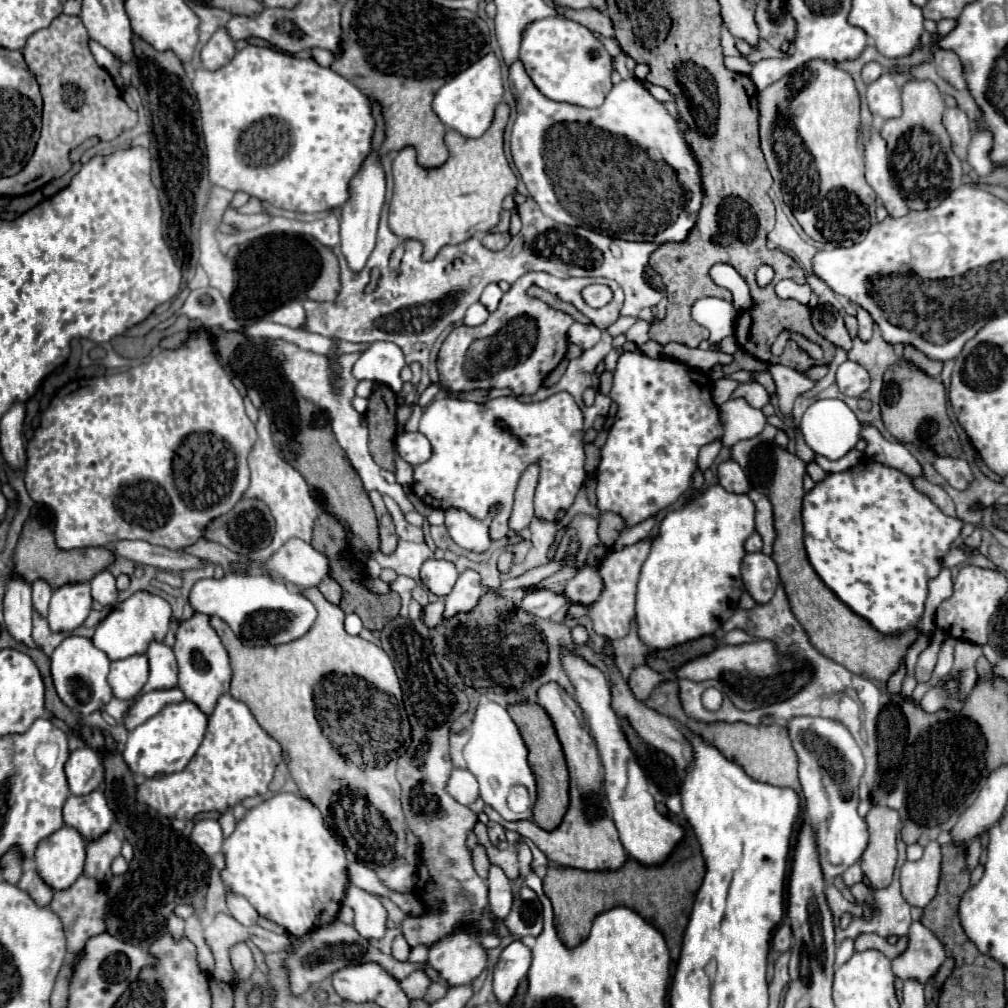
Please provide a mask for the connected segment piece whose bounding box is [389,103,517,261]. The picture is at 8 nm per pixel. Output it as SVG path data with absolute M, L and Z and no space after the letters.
M499 103L491 127L481 137L467 139L449 129L445 135L449 159L439 169L423 169L411 147L397 153L393 161L395 191L389 207L389 227L401 241L419 241L423 245L423 261L431 261L441 247L459 245L479 231L491 231L499 223L501 203L517 187L517 177L503 153L507 119L509 105Z

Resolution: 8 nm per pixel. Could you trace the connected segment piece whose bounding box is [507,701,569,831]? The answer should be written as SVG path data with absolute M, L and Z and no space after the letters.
M527 701L513 703L513 705L507 705L507 711L521 729L521 735L529 747L529 763L537 777L537 801L533 807L533 821L539 827L543 827L543 831L553 831L555 827L559 827L569 807L569 771L563 755L563 747L555 733L553 721L545 713L545 709L539 707L537 703L535 705Z

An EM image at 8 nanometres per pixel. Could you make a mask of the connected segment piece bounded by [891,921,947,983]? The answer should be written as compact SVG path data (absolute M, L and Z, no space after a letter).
M919 921L911 923L907 937L907 949L891 961L891 969L903 981L909 977L927 983L927 979L931 979L945 961L945 949L941 941Z

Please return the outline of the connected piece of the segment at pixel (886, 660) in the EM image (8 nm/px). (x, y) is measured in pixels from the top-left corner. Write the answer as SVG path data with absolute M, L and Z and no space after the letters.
M777 447L777 465L775 465L775 477L767 491L769 501L773 503L775 511L775 551L773 559L779 567L781 581L785 585L787 597L791 601L791 609L799 623L809 633L811 643L833 661L841 663L849 671L863 675L871 679L873 683L887 683L887 679L899 669L899 663L905 661L909 645L919 635L919 625L907 629L899 635L883 635L875 631L863 617L853 613L815 573L811 567L805 547L803 547L803 525L801 525L801 501L803 501L803 477L805 477L805 461L801 461L797 455L793 455L787 449Z

